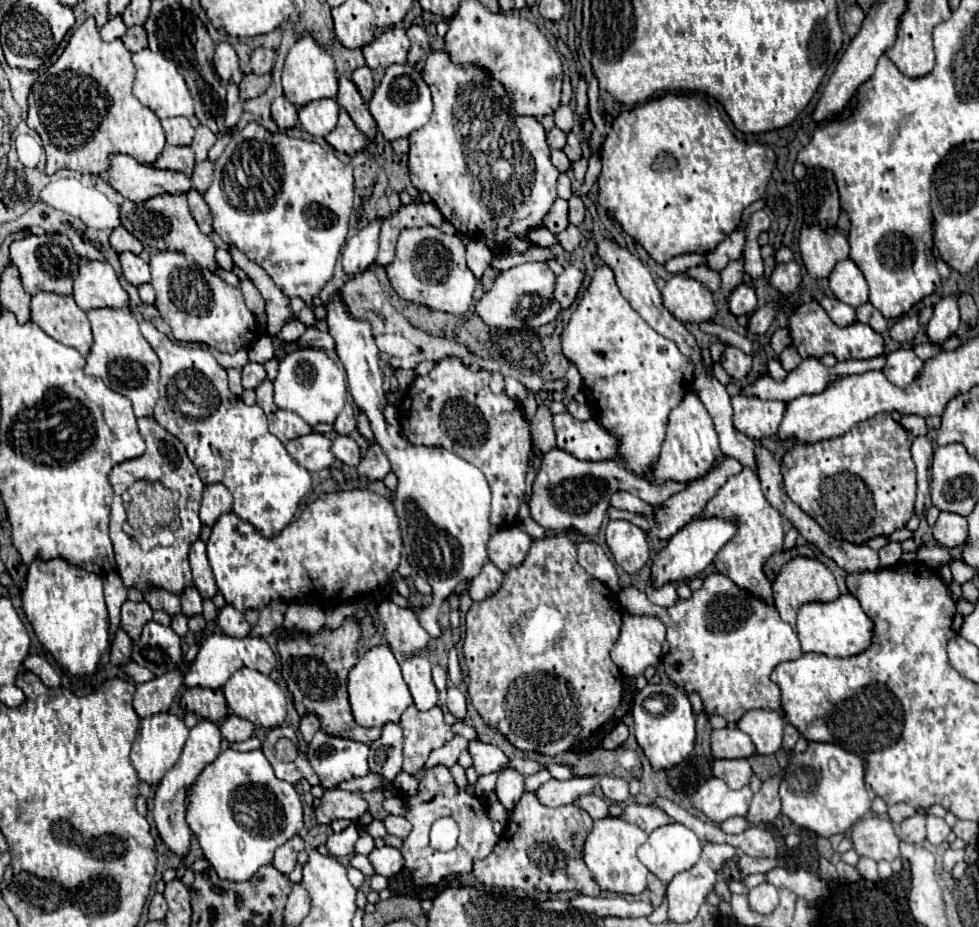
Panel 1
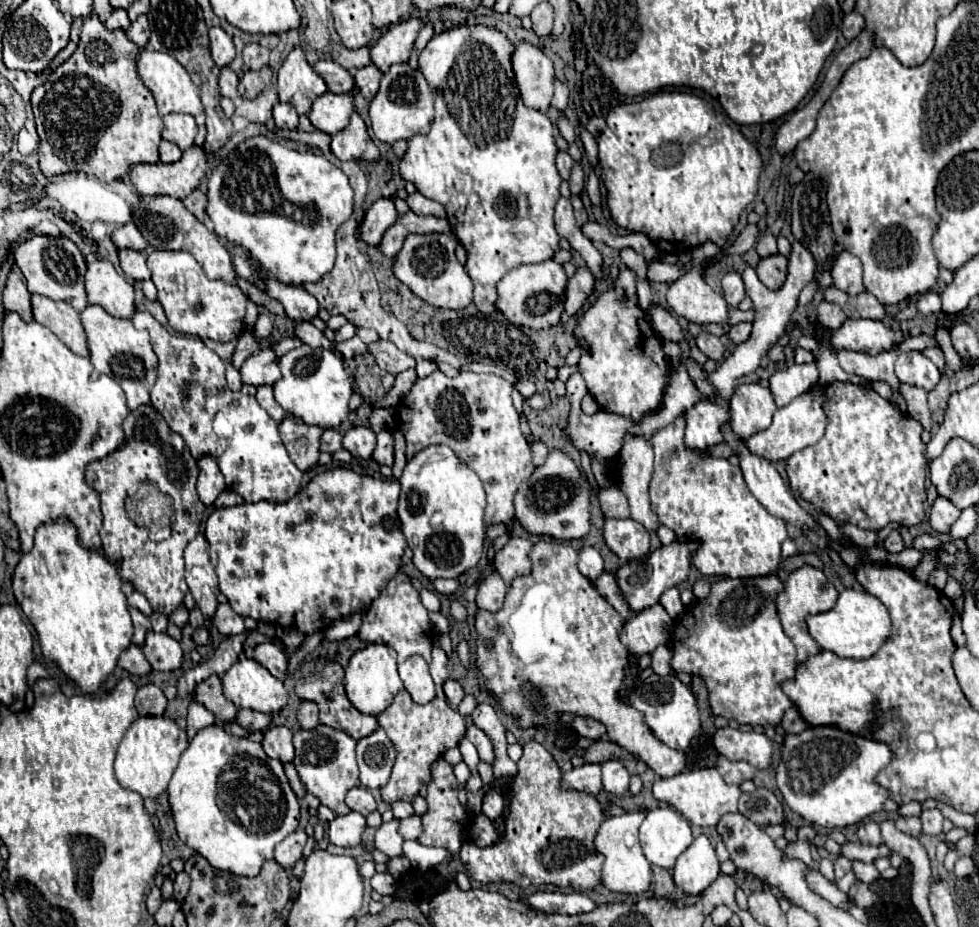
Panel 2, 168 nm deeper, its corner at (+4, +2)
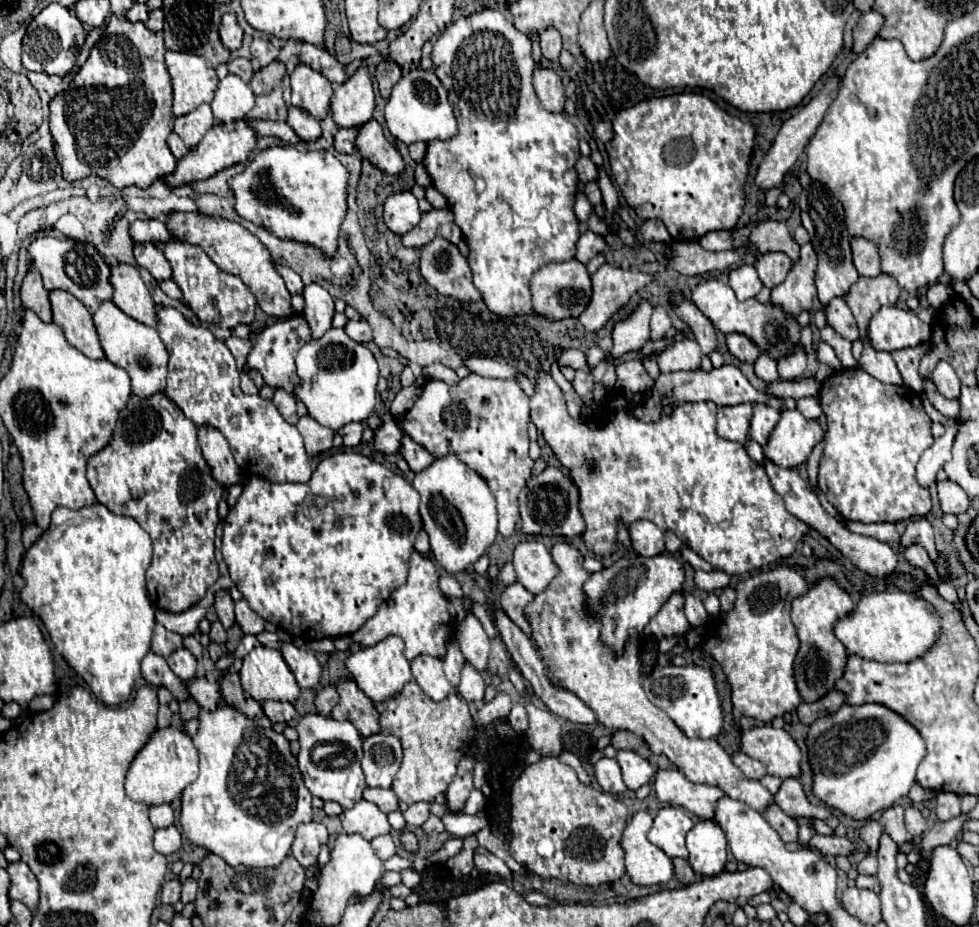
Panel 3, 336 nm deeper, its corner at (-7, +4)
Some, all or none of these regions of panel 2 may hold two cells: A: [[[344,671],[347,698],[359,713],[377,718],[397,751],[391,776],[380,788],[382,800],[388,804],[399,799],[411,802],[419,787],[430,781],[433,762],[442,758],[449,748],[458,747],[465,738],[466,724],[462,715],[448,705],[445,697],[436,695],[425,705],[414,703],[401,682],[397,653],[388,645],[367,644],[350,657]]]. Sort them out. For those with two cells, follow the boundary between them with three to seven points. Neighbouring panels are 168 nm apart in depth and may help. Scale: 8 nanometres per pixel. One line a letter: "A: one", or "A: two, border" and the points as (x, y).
A: two, border (403, 689), (390, 703), (377, 717)

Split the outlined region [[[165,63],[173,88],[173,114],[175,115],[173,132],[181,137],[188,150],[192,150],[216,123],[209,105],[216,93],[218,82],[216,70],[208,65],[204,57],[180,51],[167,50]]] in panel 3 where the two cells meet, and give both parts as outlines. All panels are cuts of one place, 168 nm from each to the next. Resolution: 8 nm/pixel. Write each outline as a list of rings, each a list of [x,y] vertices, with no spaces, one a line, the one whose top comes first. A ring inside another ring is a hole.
[[[167,50],[165,63],[172,82],[175,117],[194,111],[200,104],[212,102],[218,77],[204,57]]]
[[[203,103],[198,105],[194,111],[181,117],[175,117],[173,132],[181,137],[188,150],[195,149],[216,123],[210,107],[209,104]]]

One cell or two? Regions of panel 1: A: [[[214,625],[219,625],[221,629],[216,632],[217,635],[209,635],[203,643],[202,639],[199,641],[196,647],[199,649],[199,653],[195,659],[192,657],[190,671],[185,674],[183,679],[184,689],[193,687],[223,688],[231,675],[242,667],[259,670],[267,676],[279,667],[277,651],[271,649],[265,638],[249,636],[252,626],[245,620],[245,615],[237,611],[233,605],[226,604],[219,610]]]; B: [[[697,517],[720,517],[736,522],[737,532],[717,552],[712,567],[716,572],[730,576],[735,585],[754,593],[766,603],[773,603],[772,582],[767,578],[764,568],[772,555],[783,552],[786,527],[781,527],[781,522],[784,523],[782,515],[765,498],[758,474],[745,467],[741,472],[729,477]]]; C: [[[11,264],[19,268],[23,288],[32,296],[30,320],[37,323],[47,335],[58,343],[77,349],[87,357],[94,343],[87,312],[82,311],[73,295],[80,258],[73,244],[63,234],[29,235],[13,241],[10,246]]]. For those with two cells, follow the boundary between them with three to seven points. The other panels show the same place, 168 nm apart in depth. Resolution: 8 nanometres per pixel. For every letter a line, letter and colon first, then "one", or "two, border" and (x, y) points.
A: two, border (218, 632), (230, 636), (248, 636)
B: one
C: two, border (32, 296), (40, 290), (71, 296)

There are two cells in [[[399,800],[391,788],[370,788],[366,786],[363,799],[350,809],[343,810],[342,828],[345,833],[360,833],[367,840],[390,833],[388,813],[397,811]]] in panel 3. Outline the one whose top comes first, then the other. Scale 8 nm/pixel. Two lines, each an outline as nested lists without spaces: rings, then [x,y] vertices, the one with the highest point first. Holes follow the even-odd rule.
[[[366,786],[363,791],[363,798],[366,801],[375,803],[384,814],[397,811],[399,808],[399,800],[396,793],[391,788],[370,788]]]
[[[360,799],[350,809],[343,810],[342,828],[345,833],[360,833],[367,840],[390,833],[390,822],[375,803]]]

